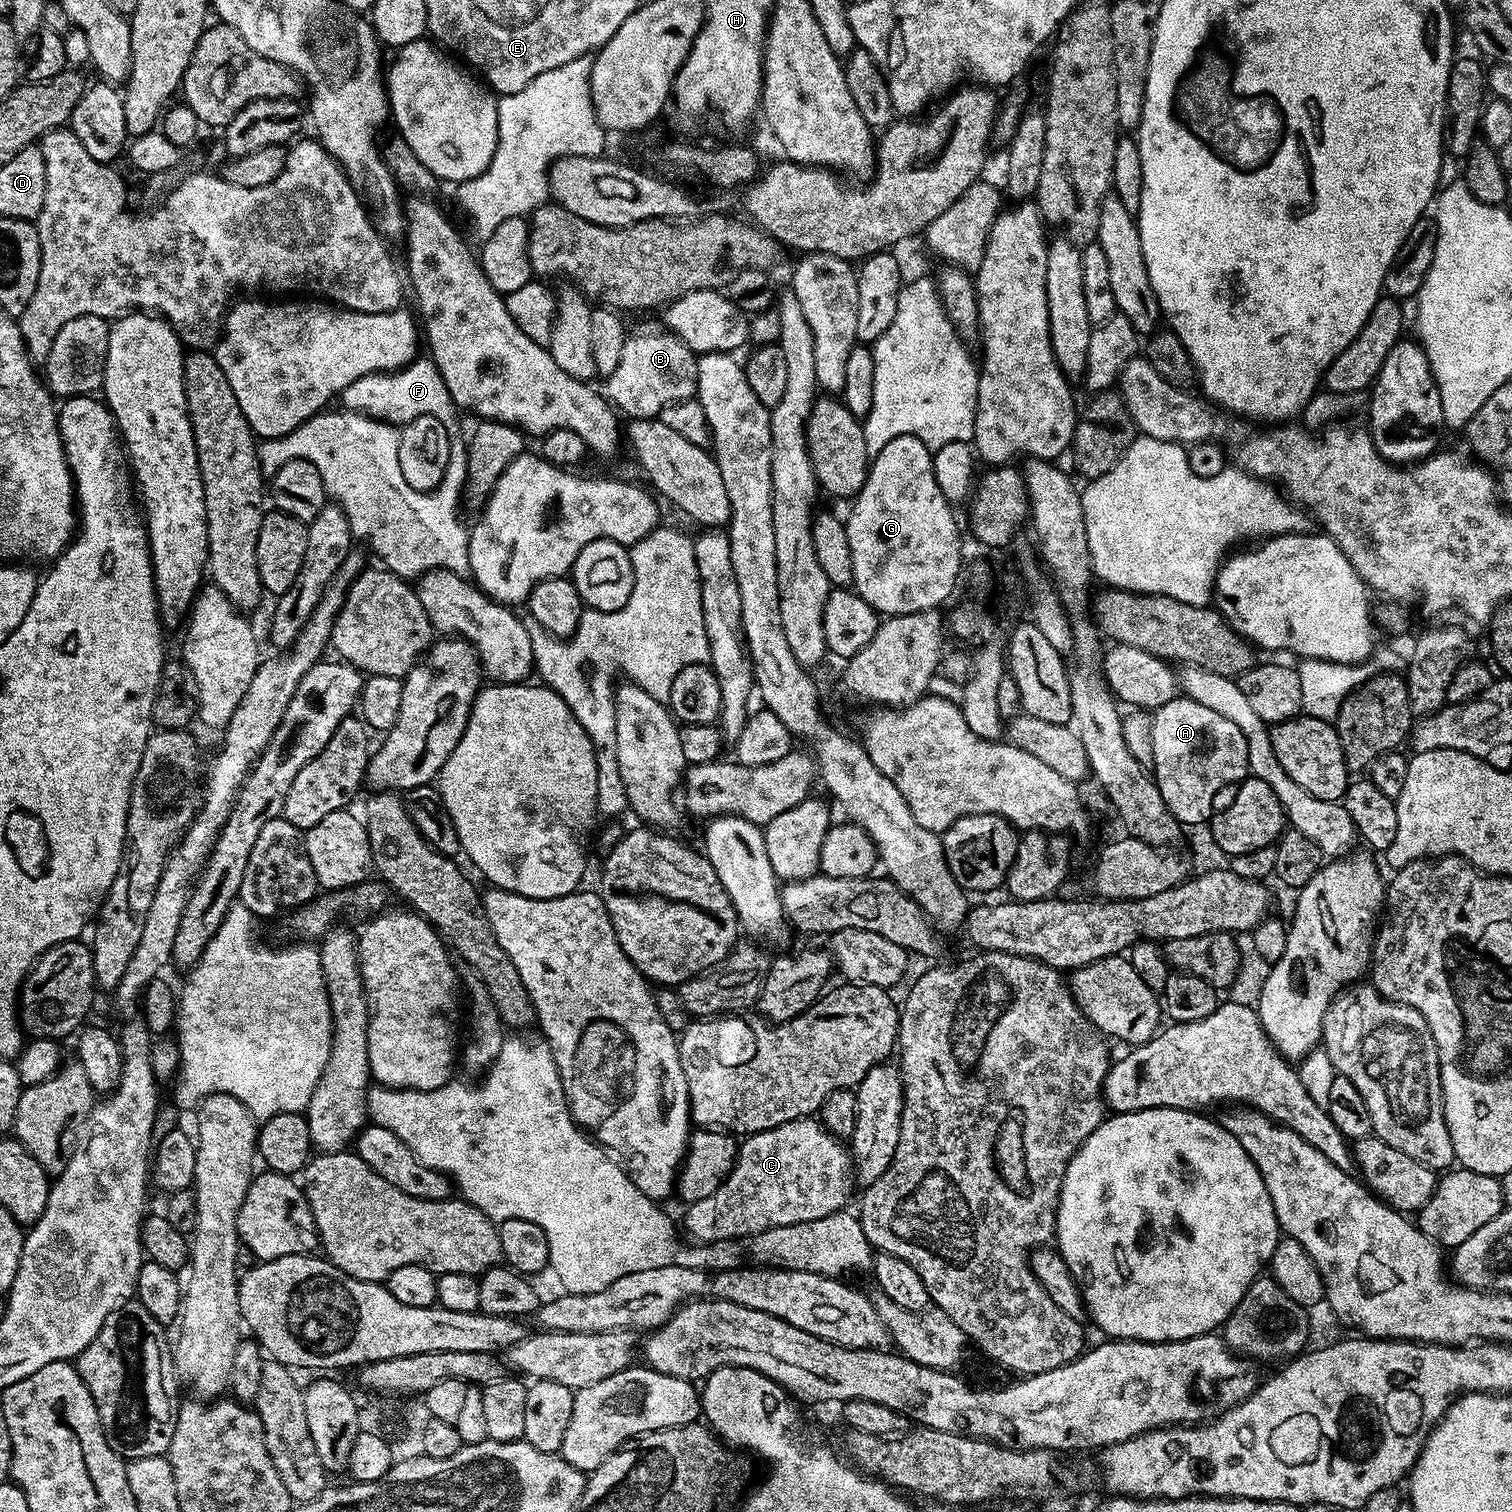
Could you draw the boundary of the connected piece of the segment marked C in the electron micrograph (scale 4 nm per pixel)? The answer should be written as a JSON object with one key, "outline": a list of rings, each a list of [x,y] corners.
{"outline":[[[819,1119],[791,1120],[770,1130],[753,1132],[745,1140],[748,1141],[739,1145],[732,1172],[718,1186],[718,1190],[702,1201],[687,1205],[684,1228],[688,1231],[689,1241],[696,1244],[713,1244],[719,1240],[743,1241],[772,1227],[824,1218],[828,1214],[841,1211],[847,1205],[844,1203],[847,1202],[852,1188],[854,1189],[854,1169],[850,1163],[850,1152],[845,1145],[844,1148],[840,1145],[843,1144],[841,1137],[828,1131]]]}

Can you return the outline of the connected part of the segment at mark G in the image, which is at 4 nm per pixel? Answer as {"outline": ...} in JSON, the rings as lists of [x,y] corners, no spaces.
{"outline":[[[917,436],[890,438],[890,442],[881,445],[879,454],[871,457],[866,482],[846,515],[844,529],[854,562],[854,591],[884,618],[939,609],[939,604],[946,603],[955,590],[960,576],[960,528],[952,513],[953,505],[939,489],[933,453]]]}

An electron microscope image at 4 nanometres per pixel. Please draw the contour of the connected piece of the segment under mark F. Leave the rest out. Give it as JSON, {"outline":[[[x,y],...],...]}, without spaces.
{"outline":[[[423,356],[413,360],[407,367],[394,373],[376,373],[358,378],[340,395],[340,402],[347,411],[361,411],[376,420],[386,421],[387,424],[403,426],[413,421],[414,418],[432,416],[437,417],[447,432],[447,462],[446,471],[442,480],[452,476],[452,450],[456,448],[456,436],[466,436],[464,426],[460,424],[460,410],[450,398],[446,389],[445,380],[442,378],[437,366],[429,358]]]}

